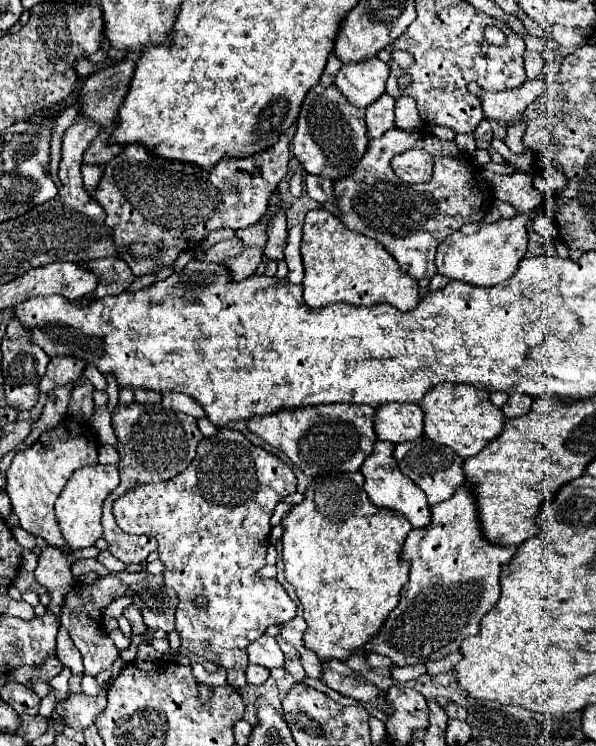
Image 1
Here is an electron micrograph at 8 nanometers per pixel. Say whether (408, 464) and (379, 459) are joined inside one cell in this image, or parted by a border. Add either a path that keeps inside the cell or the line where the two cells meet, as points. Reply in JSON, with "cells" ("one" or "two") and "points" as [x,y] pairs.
{"cells":"two","points":[[395,444],[392,456],[395,458],[399,471],[404,476],[409,477],[415,485],[418,485],[425,492],[430,506]]}

